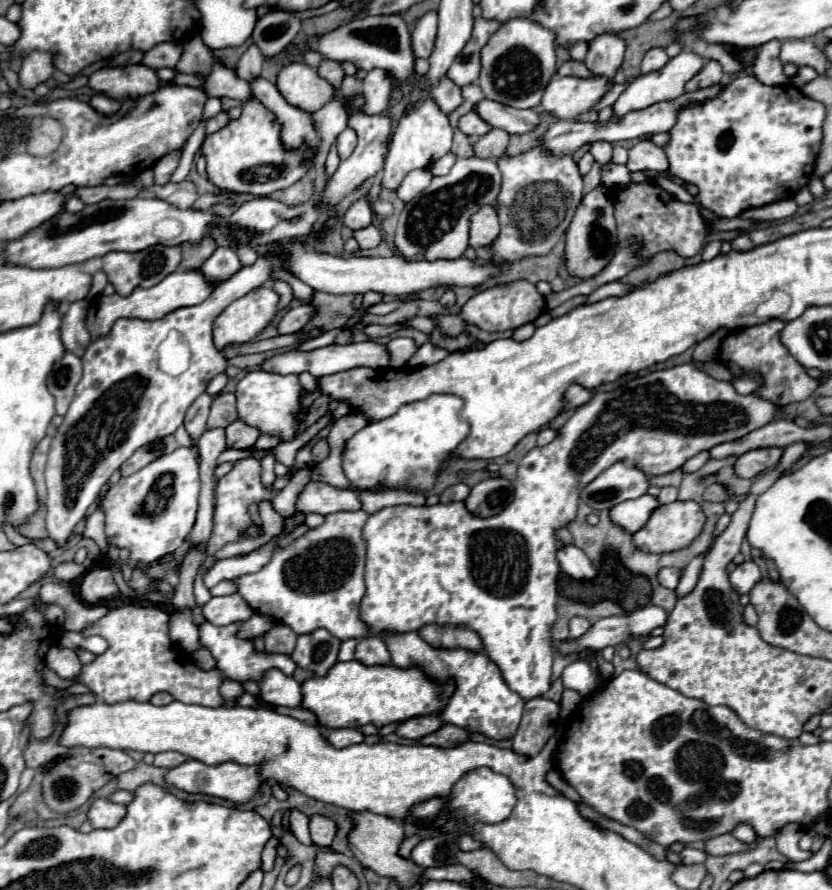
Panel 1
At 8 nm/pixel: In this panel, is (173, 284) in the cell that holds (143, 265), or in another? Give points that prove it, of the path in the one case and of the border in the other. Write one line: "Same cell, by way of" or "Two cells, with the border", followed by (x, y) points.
Two cells, with the border (116, 293), (121, 296), (128, 296), (137, 286), (151, 288), (151, 286), (159, 284), (169, 274), (180, 270)

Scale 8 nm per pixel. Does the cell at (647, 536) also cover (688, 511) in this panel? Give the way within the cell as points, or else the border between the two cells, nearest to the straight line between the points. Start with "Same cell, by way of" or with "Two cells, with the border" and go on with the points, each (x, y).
Same cell, by way of (688, 529)

